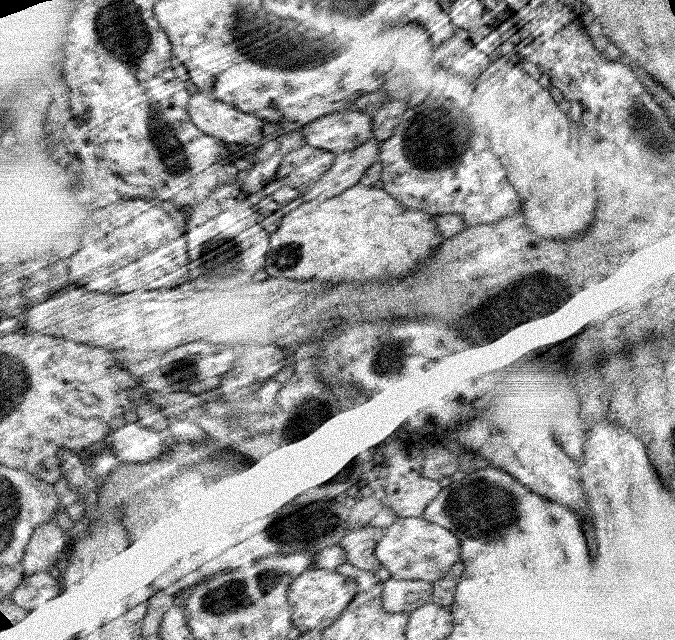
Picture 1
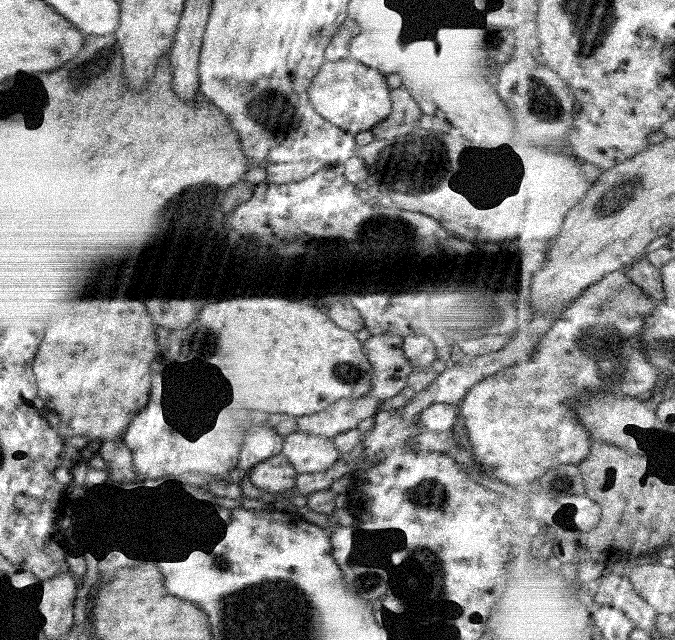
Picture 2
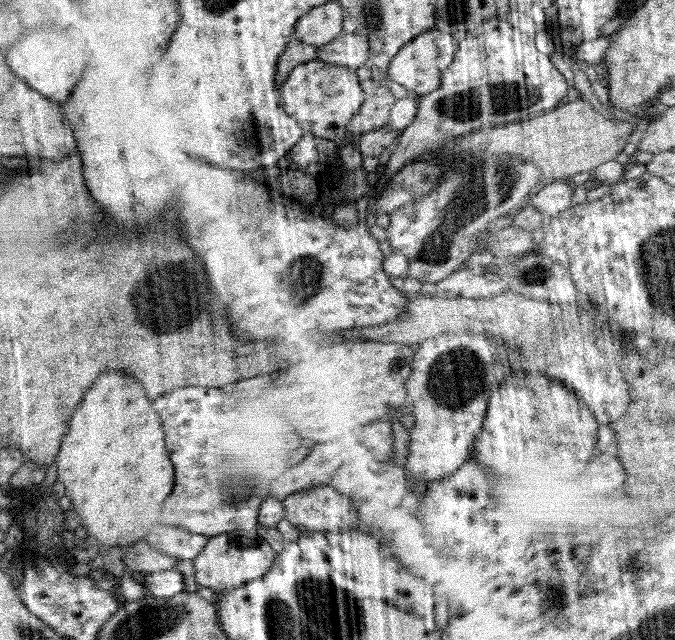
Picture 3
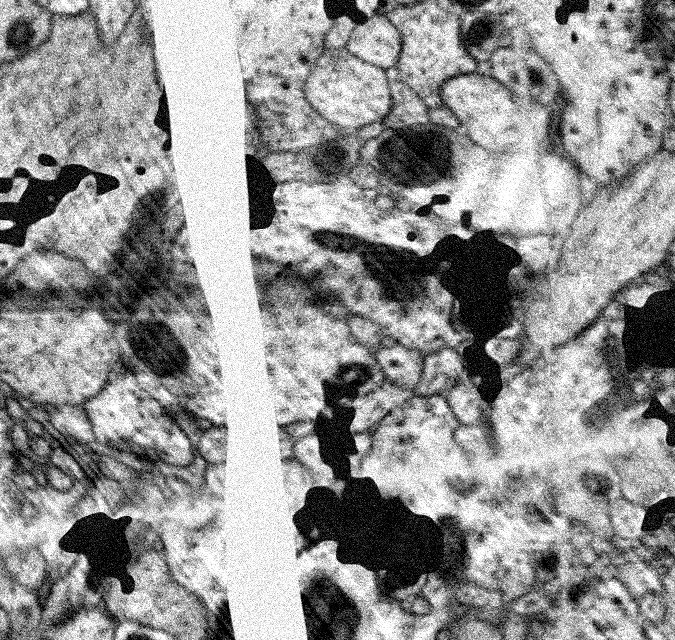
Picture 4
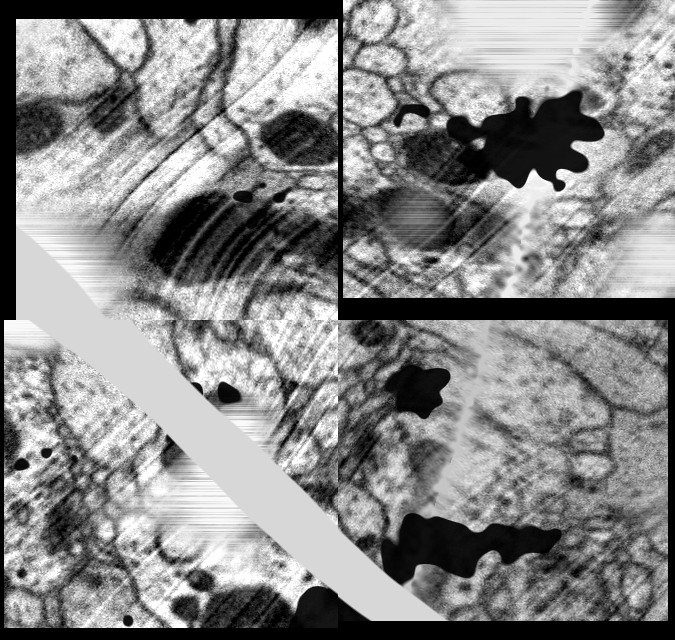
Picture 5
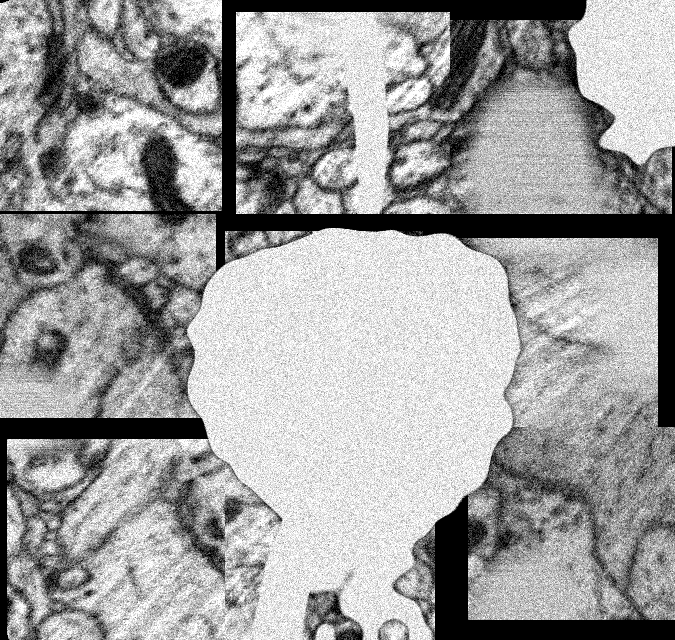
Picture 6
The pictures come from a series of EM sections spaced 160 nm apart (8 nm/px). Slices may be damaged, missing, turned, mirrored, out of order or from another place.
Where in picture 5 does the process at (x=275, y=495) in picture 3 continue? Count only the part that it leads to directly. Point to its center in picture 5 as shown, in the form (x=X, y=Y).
(x=326, y=396)

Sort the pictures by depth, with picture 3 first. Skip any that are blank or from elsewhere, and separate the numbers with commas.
3, 1, 5, 2, 4, 6

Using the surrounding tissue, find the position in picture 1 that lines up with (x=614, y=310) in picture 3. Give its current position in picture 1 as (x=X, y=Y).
(x=47, y=346)

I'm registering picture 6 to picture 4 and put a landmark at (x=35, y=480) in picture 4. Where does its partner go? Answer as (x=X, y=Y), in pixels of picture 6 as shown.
(x=539, y=54)

